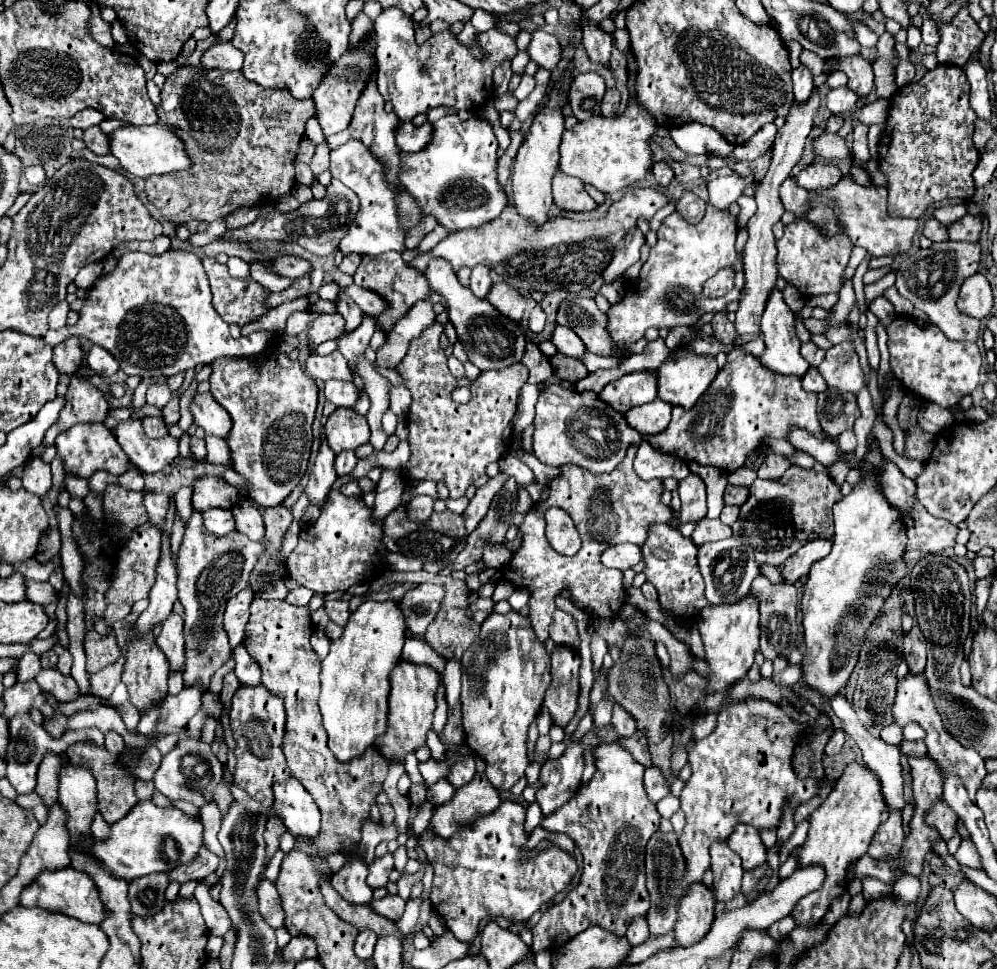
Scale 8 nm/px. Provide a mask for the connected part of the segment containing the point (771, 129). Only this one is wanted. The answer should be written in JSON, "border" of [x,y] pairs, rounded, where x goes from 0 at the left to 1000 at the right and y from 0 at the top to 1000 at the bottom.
{"border":[[[767,128],[751,147],[737,151],[735,159],[741,165],[751,165],[753,167],[753,165],[765,161],[775,151],[777,140],[779,140],[779,130],[777,128]]]}

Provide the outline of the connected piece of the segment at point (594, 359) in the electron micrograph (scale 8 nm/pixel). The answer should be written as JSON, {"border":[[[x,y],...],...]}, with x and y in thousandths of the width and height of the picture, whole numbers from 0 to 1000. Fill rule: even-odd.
{"border":[[[589,365],[587,369],[583,369],[583,374],[589,378],[591,384],[601,382],[601,380],[615,380],[615,378],[623,378],[625,369],[605,369],[605,367],[597,367],[597,365]]]}

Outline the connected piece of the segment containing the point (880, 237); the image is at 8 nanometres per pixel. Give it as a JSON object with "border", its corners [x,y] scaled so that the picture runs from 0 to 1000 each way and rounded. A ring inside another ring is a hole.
{"border":[[[848,182],[834,196],[815,198],[815,204],[817,204],[817,208],[838,204],[842,208],[840,219],[844,221],[842,225],[844,225],[844,231],[850,237],[852,248],[858,254],[868,256],[874,264],[902,264],[902,262],[912,260],[912,256],[916,254],[916,244],[922,237],[920,227],[896,225],[890,219],[890,196],[882,196],[880,192],[866,194],[866,192],[858,190],[854,186],[854,182]]]}

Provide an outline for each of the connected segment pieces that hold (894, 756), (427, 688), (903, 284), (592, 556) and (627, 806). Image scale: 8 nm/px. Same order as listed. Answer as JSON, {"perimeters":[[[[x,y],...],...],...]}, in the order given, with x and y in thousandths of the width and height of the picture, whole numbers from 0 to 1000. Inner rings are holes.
{"perimeters":[[[[842,714],[838,720],[834,720],[834,731],[842,739],[842,743],[846,745],[848,757],[854,760],[860,766],[860,770],[866,774],[866,788],[870,793],[874,793],[882,801],[890,832],[892,834],[906,834],[908,832],[908,826],[906,826],[906,801],[904,801],[904,791],[902,791],[902,780],[904,780],[902,770],[894,770],[894,768],[890,768],[886,764],[874,762],[874,757],[862,747],[862,741],[860,741],[860,735],[856,731],[856,724],[846,714]]],[[[400,681],[394,689],[392,698],[392,714],[390,714],[390,753],[376,766],[376,772],[390,784],[390,786],[404,786],[410,776],[416,776],[420,770],[426,768],[428,753],[434,745],[436,735],[436,712],[440,706],[440,696],[432,687],[414,685],[408,681]]],[[[942,250],[936,252],[930,258],[922,258],[920,262],[914,262],[906,268],[906,272],[900,277],[900,299],[906,308],[914,310],[918,318],[926,320],[936,334],[940,334],[946,345],[954,351],[972,351],[980,353],[984,347],[982,330],[972,328],[964,324],[956,312],[962,303],[962,295],[968,291],[968,287],[976,285],[982,275],[984,264],[984,252],[976,250]],[[918,264],[926,264],[918,270]]],[[[633,458],[629,471],[611,489],[595,489],[579,479],[563,481],[563,489],[551,497],[549,516],[539,518],[527,530],[527,537],[521,545],[525,551],[523,566],[515,572],[513,580],[507,586],[511,594],[505,596],[513,599],[517,605],[527,605],[533,609],[531,638],[543,663],[547,663],[551,656],[551,644],[555,640],[555,619],[565,607],[573,609],[577,625],[593,627],[603,638],[617,638],[627,621],[625,590],[607,586],[603,582],[603,572],[613,561],[623,559],[635,559],[645,563],[649,559],[653,541],[671,541],[677,535],[675,526],[663,518],[663,510],[667,508],[665,495],[647,497],[637,489],[637,466],[639,458]],[[555,522],[565,524],[577,537],[577,543],[585,557],[585,563],[577,574],[565,574],[553,563],[549,563],[545,530]],[[515,590],[519,590],[521,594],[515,594]]],[[[621,766],[601,770],[595,780],[599,793],[595,803],[577,817],[573,828],[565,830],[557,840],[551,840],[543,848],[547,857],[567,859],[577,867],[585,879],[585,900],[579,916],[575,916],[565,931],[555,933],[533,960],[535,982],[559,980],[595,954],[625,966],[631,949],[647,945],[651,939],[651,923],[647,916],[647,873],[661,857],[663,842],[645,813],[647,791]]]]}

